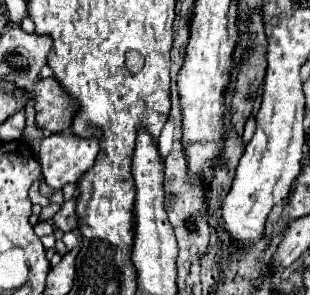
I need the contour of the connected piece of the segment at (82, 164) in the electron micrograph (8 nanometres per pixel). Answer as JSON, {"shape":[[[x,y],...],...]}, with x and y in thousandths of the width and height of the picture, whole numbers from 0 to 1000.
{"shape":[[[229,447],[139,468],[126,502],[126,556],[145,624],[177,644],[203,637],[210,624],[242,624],[306,556],[313,515],[313,468],[268,475]]]}

